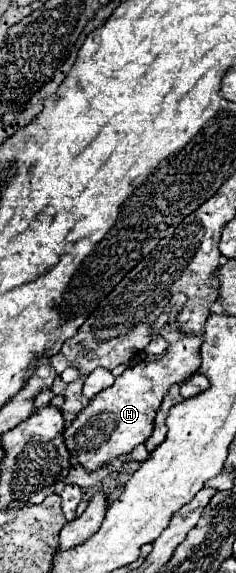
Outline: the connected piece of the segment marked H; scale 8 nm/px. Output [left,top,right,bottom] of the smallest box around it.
[66,320,204,470]

